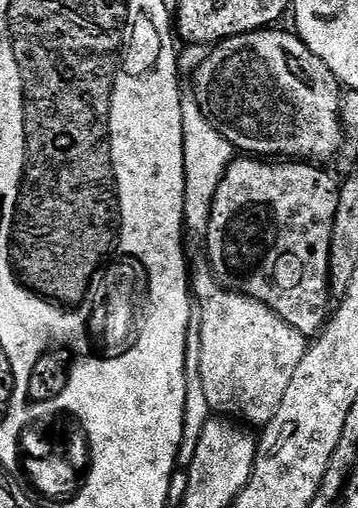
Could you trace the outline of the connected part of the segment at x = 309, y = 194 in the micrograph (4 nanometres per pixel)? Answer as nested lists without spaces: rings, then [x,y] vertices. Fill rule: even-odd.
[[[250,155],[239,156],[226,168],[204,234],[214,278],[225,289],[264,303],[307,339],[317,338],[332,316],[330,248],[340,185],[322,169],[314,163],[271,163]]]

